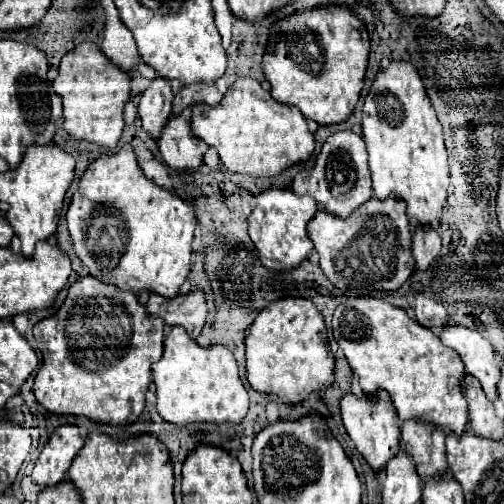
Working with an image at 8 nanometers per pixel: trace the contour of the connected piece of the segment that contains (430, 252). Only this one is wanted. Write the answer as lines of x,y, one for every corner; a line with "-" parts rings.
416,228
412,238
412,256
416,260
416,270
428,270
432,260
440,252
440,234
434,228

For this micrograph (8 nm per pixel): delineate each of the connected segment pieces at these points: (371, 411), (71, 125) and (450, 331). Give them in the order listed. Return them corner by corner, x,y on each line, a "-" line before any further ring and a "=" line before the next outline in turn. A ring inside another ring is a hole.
378,392
378,398
356,398
354,394
346,394
340,402
344,428
354,444
354,448
364,456
370,468
378,474
386,468
388,460
400,452
400,422
396,418
394,404
388,394
=
80,44
60,62
60,76
52,82
54,92
64,104
62,128
76,140
94,142
104,148
114,148
124,128
124,104
130,100
130,74
104,58
96,44
=
444,326
438,330
438,338
444,346
458,352
462,358
466,372
472,374
484,388
484,394
490,402
498,398
498,380
502,370
502,358
494,352
486,338
470,328
464,326

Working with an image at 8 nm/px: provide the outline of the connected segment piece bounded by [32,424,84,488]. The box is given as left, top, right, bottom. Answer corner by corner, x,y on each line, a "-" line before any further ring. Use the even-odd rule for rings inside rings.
66,424
54,430
48,444
40,452
40,458
36,460
36,466
32,470
32,482
46,488
56,486
66,478
66,472
84,446
84,440
76,426

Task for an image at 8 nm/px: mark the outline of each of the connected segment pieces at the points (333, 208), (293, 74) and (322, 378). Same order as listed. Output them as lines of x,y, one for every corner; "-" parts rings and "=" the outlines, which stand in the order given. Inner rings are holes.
342,130
332,134
322,152
316,156
314,166
302,170
294,182
292,192
298,196
312,196
320,210
330,210
330,214
338,214
338,218
348,218
358,206
366,204
372,194
370,170
368,170
368,154
362,136
354,134
352,130
=
328,6
316,10
296,12
294,16
274,26
276,34
270,38
264,54
264,76
272,86
272,96
288,106
296,106
304,118
314,120
320,126
340,124
352,112
364,88
364,74
368,68
370,38
356,14
346,6
=
276,300
260,312
246,338
246,378
256,392
276,394
290,406
334,384
334,354
328,346
326,324
310,300

